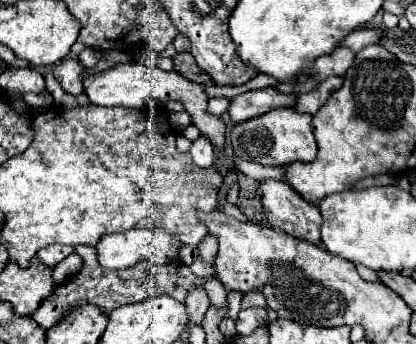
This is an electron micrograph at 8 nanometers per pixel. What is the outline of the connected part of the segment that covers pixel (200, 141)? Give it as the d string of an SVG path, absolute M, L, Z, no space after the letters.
M199 136L195 142L193 142L193 146L191 146L191 158L193 158L193 162L197 164L197 166L201 166L201 168L209 168L209 166L213 166L213 162L215 162L215 148L213 148L213 144L205 138L205 136Z

